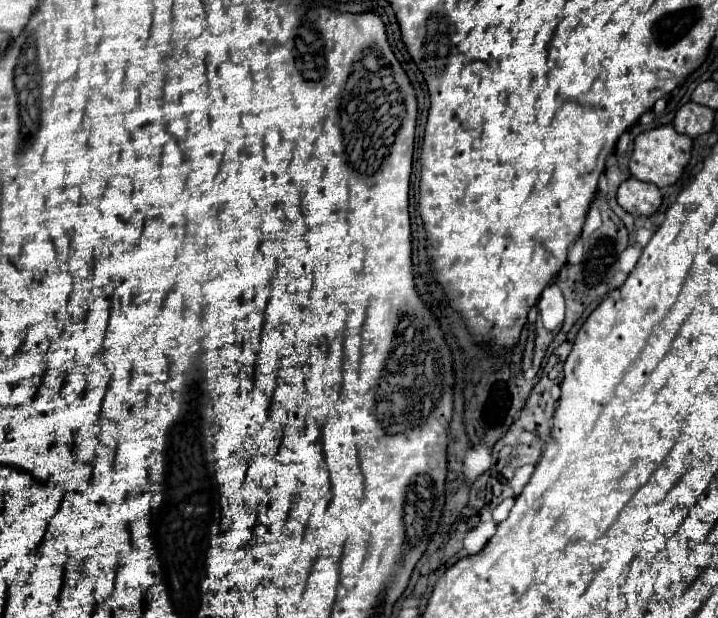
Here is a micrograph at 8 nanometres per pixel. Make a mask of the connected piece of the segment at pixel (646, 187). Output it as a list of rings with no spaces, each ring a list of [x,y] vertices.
[[[628,179],[618,189],[618,203],[630,215],[654,215],[662,205],[660,189],[652,183],[644,183],[638,179]]]

